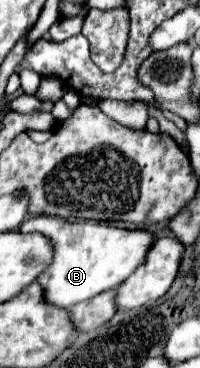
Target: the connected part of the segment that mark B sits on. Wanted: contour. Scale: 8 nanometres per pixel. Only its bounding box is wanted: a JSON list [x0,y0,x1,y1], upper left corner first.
[20,215,156,309]

